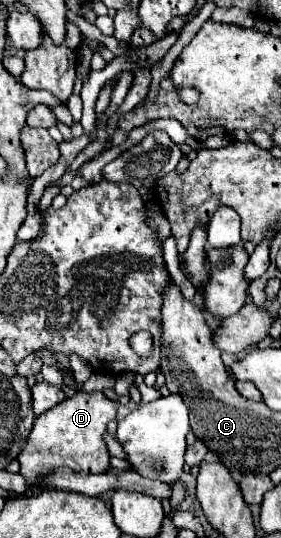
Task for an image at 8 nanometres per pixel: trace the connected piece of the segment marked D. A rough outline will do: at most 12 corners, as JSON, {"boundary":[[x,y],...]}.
{"boundary":[[75,392],[37,416],[19,474],[109,468],[103,430],[117,404]]}

